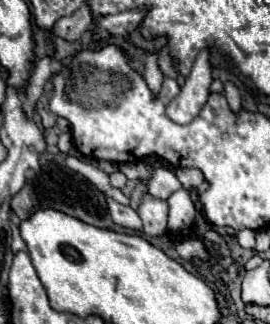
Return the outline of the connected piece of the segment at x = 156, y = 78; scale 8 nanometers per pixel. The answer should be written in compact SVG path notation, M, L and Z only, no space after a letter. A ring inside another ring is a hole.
M149 53L147 59L145 59L145 73L143 73L143 77L145 77L147 87L151 89L153 97L157 97L159 89L161 89L161 83L163 83L163 73L157 67L157 55L155 53Z

